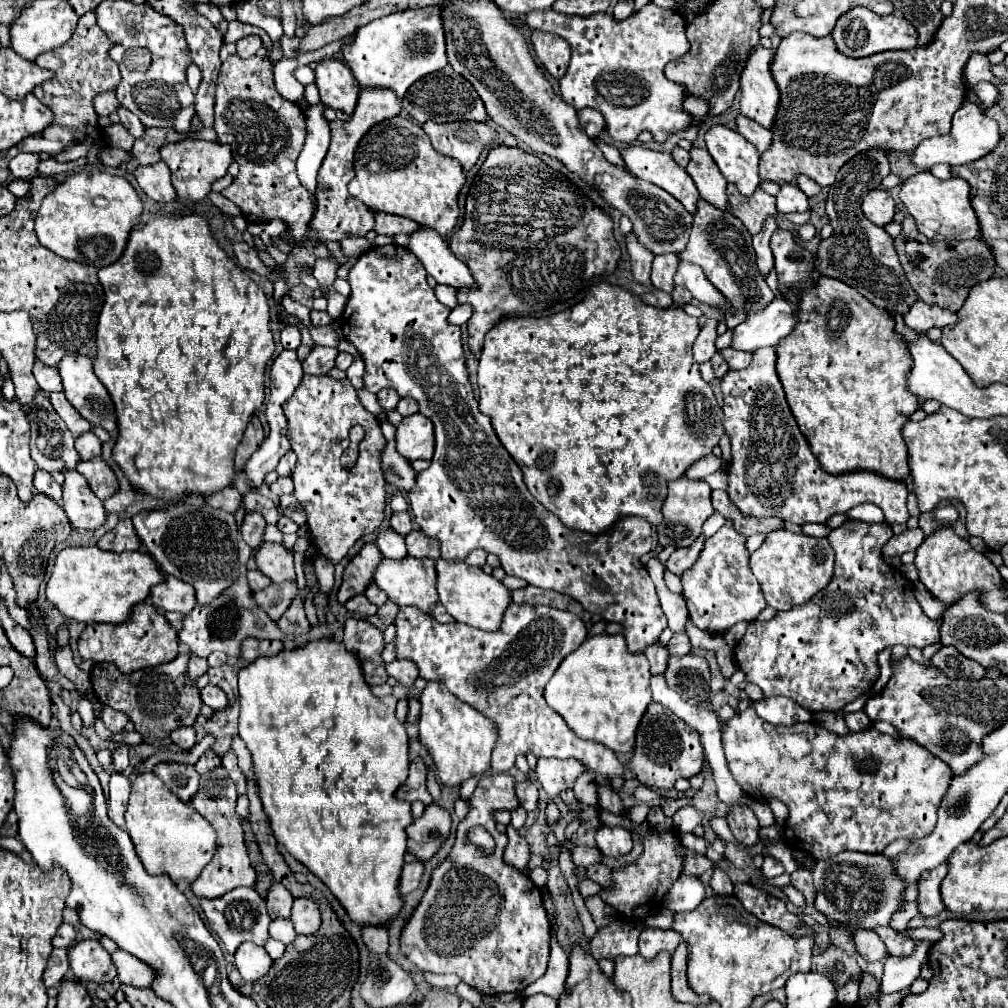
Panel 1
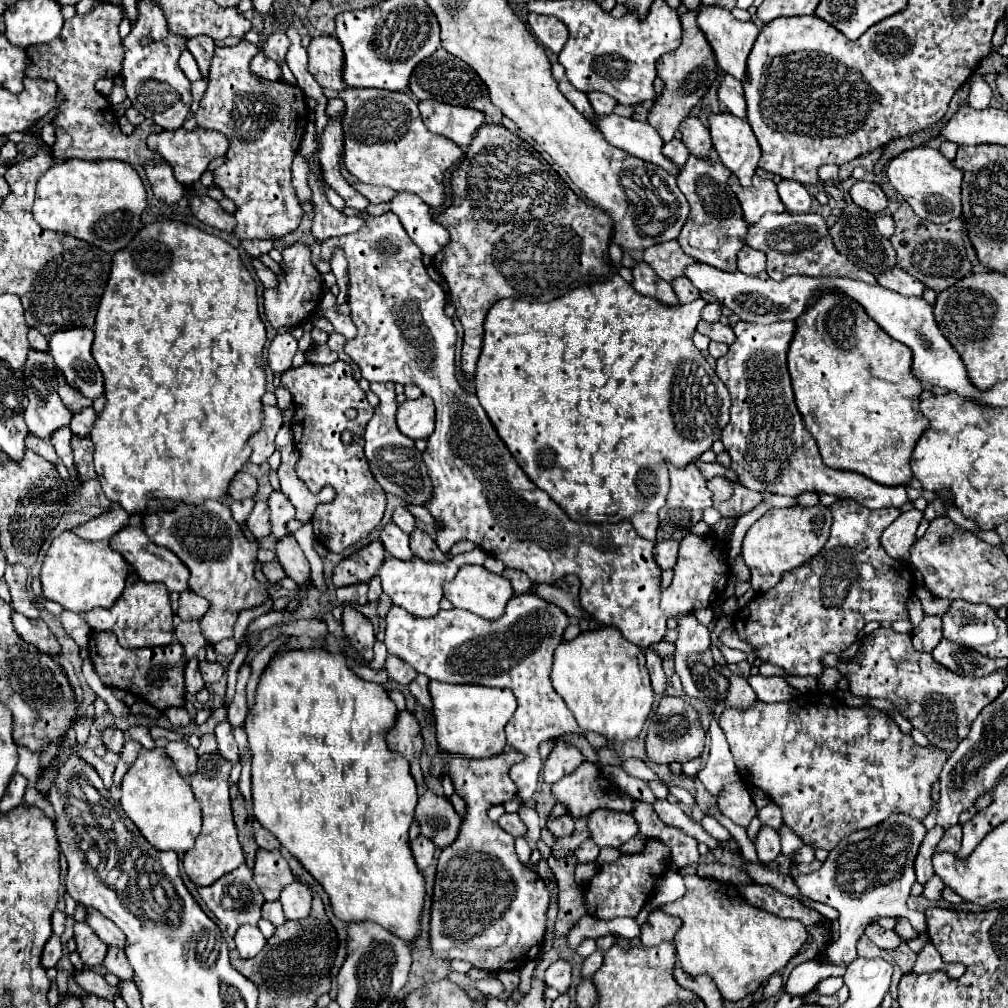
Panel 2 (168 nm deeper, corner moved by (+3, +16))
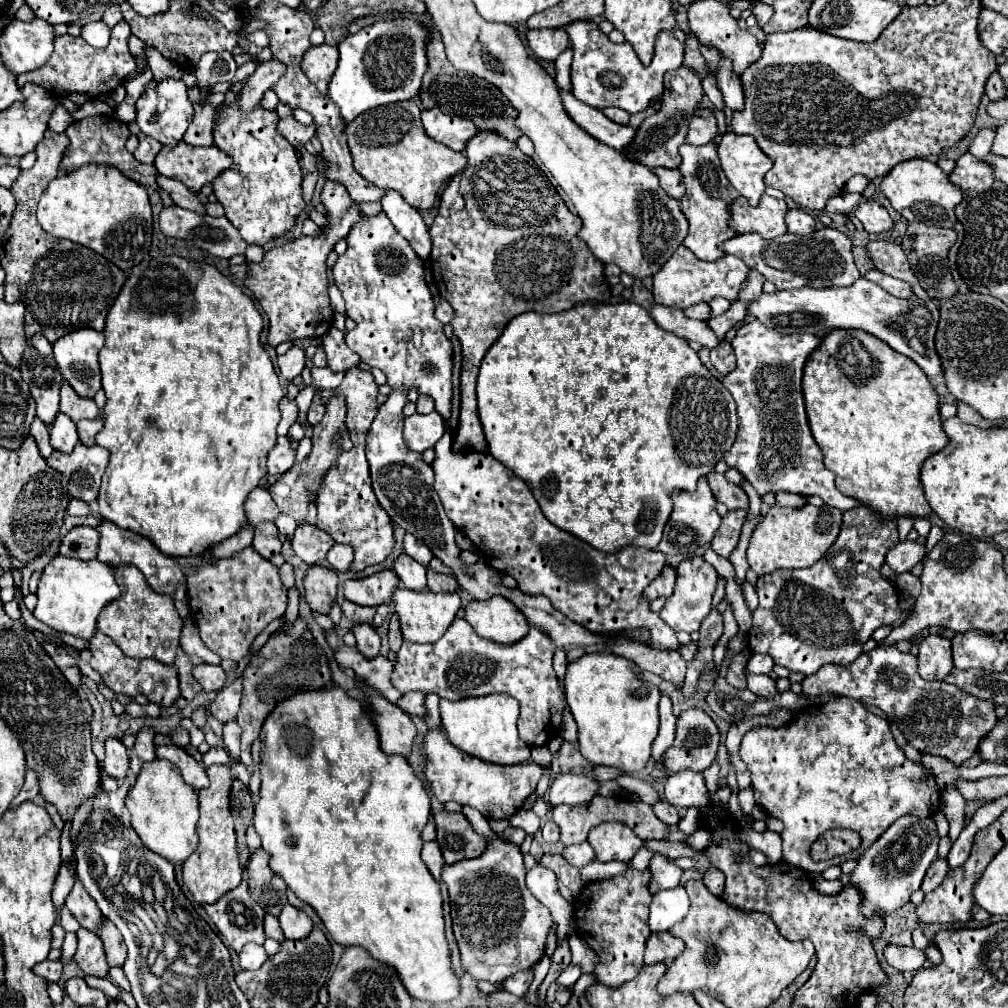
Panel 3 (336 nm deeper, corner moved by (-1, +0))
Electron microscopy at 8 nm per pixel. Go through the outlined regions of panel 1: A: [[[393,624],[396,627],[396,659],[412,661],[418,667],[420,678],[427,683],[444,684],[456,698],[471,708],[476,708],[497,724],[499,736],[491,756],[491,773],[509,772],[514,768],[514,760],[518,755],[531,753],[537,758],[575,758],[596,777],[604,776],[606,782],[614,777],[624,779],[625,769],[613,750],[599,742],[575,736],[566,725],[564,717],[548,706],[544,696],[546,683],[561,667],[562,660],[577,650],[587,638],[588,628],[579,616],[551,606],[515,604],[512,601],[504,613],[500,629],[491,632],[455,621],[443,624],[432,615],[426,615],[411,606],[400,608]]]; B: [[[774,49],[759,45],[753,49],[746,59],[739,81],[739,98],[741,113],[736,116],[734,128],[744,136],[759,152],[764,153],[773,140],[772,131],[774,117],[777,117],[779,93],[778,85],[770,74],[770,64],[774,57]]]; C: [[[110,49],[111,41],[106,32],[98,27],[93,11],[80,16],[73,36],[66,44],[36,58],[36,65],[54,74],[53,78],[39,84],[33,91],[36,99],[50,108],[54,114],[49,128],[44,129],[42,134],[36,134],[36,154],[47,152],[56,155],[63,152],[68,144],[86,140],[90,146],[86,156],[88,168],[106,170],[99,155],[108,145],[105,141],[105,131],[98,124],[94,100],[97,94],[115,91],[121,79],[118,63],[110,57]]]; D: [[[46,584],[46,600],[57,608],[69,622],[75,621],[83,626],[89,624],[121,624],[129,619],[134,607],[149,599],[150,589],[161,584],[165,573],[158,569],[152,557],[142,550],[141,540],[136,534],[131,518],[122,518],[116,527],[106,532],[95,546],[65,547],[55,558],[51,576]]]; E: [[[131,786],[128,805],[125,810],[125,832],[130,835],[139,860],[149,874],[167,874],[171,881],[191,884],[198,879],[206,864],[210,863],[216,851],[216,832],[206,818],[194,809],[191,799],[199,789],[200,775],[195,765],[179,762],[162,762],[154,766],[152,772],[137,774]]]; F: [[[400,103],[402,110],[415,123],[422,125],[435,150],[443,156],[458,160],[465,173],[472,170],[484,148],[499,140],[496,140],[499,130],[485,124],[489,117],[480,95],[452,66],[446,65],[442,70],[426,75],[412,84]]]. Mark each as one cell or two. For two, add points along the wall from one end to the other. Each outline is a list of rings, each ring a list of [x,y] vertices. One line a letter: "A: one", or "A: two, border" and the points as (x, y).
A: one
B: two, border (741, 114), (748, 115), (768, 129)
C: one
D: two, border (95, 546), (97, 545), (101, 549), (115, 552), (141, 550)
E: two, border (153, 771), (178, 798), (190, 802)
F: two, border (484, 122), (461, 120), (438, 123), (432, 119), (427, 119), (421, 124)

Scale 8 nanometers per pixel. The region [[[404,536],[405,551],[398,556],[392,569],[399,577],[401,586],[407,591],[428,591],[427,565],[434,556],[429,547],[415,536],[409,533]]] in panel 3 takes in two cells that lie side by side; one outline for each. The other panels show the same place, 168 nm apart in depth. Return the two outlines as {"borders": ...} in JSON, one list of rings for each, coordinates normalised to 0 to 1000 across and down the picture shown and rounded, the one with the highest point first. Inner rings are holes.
{"borders":[[[[403,529],[401,534],[401,549],[405,550],[408,555],[413,556],[416,560],[423,562],[430,556],[429,548],[425,542],[417,538],[412,532]]],[[[398,549],[391,558],[389,564],[396,572],[398,581],[404,586],[425,586],[425,563],[408,555],[405,550]]]]}

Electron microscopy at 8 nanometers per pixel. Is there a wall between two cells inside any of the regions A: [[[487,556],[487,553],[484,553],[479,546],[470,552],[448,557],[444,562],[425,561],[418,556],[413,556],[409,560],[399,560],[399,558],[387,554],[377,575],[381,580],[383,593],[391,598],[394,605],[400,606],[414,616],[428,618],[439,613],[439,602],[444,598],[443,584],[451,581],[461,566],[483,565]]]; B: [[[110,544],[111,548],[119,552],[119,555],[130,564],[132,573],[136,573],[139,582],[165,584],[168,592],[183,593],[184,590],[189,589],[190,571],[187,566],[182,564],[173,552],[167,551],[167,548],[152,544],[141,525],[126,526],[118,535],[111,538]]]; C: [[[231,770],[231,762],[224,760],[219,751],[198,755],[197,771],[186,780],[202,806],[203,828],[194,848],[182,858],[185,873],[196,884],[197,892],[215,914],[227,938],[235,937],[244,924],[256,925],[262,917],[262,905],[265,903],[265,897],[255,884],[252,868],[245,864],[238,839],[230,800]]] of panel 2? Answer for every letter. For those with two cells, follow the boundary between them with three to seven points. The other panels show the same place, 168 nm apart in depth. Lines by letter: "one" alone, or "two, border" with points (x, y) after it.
A: one
B: one
C: two, border (244, 864), (221, 875), (208, 885), (197, 887)

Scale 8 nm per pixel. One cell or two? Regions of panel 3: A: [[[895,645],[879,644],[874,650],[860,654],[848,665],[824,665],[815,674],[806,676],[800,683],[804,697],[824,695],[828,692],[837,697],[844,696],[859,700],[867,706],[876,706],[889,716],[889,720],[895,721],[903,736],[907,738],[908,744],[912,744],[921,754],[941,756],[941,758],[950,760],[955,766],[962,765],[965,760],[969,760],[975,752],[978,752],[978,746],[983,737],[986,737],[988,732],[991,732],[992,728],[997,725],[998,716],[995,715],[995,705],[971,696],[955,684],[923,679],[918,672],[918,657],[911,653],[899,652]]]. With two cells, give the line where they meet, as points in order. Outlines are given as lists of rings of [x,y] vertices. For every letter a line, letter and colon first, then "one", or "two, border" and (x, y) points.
A: one

